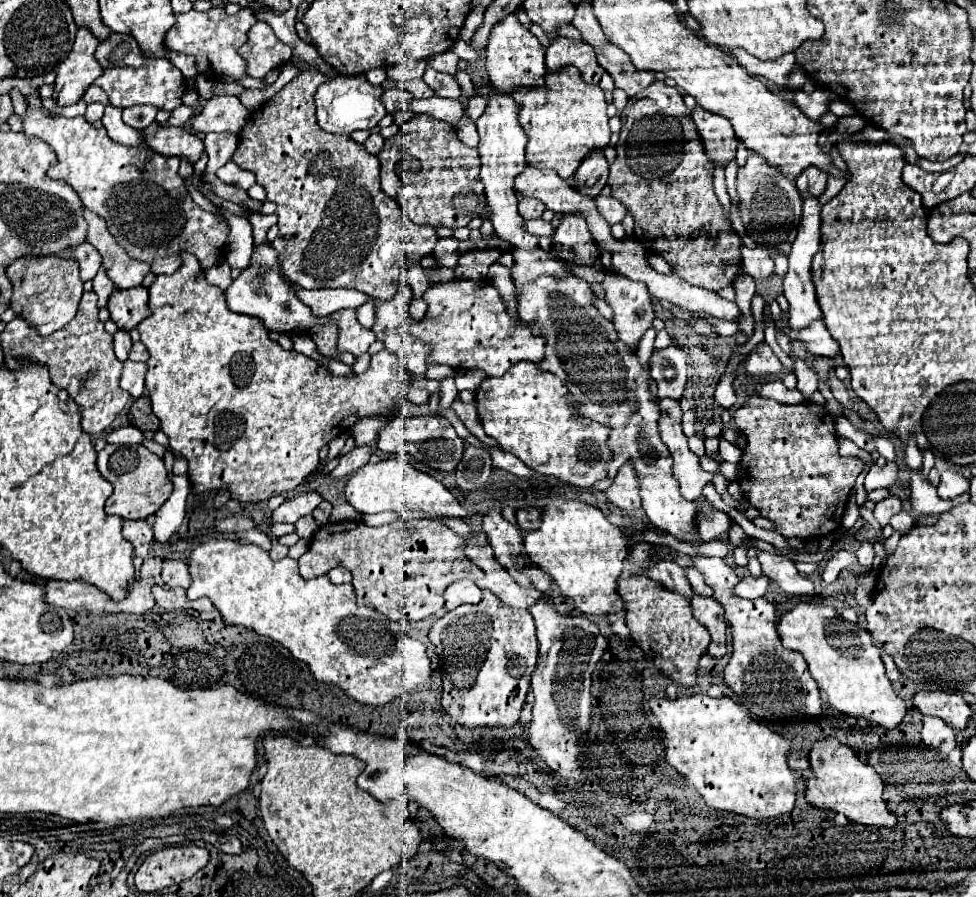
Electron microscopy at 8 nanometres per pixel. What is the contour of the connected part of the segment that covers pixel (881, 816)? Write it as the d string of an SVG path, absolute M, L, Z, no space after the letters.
M824 737L812 743L810 755L810 771L812 777L806 779L806 801L816 807L834 809L836 813L844 813L854 823L876 825L876 827L894 827L896 817L888 811L882 791L884 783L872 765L866 765L856 751L848 745L840 743L836 737Z

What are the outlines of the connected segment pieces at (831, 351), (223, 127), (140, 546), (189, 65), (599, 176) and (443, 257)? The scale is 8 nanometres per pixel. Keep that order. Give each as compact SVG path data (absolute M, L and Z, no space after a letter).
M786 321L782 323L782 329L784 329L784 333L786 333L790 339L806 341L808 351L812 351L814 355L838 357L838 353L840 353L840 349L838 349L840 345L836 343L836 339L832 339L832 335L828 333L828 329L824 327L822 321L814 321L812 327L806 327L806 329L802 329L800 333L794 333Z
M218 95L206 101L200 115L194 117L194 131L200 133L240 133L248 121L250 111L234 95Z
M124 521L122 529L124 539L128 539L134 545L134 555L140 559L150 557L150 545L152 545L152 529L144 521Z
M176 53L176 61L174 61L174 65L184 73L184 77L186 77L186 79L190 79L190 77L196 77L196 75L198 75L198 73L196 73L196 65L194 65L194 59L192 59L192 57L178 55L178 53Z
M600 149L588 155L588 159L584 159L584 163L578 167L574 175L572 185L582 195L594 197L596 193L602 191L602 187L606 185L606 179L608 179L608 161L604 157L604 149Z
M454 237L438 239L434 257L436 257L438 263L444 265L444 267L456 267L454 263L456 263L456 259L458 259L458 239L454 239Z

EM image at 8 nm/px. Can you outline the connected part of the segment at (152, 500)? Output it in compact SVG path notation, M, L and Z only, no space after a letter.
M106 445L98 453L98 471L112 483L114 493L106 501L108 515L120 515L122 519L146 519L156 513L172 493L164 461L150 453L144 445Z

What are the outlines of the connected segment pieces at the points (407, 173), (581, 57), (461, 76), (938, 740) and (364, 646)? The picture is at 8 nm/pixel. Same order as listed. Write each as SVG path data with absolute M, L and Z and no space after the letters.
M416 113L394 137L386 139L376 157L380 159L384 193L396 199L416 225L458 229L482 215L486 195L478 177L480 155L458 139L452 125L426 113Z
M562 35L550 41L546 49L546 67L554 71L564 65L574 65L580 71L584 83L598 85L604 91L614 91L612 77L598 65L596 53L586 41L574 41Z
M461 72L457 74L457 80L460 83L462 90L464 91L465 97L472 97L474 93L476 93L476 87L468 73Z
M924 715L922 717L920 737L922 737L922 743L926 747L934 747L934 749L940 749L940 751L948 753L950 749L954 749L954 737L956 737L956 733L940 717Z
M206 541L196 545L190 551L188 569L192 575L192 585L188 587L188 597L208 597L214 607L222 613L228 623L244 625L260 635L268 635L270 639L282 643L296 659L310 665L312 675L324 683L338 683L350 697L368 705L384 705L414 687L426 683L430 679L432 667L426 645L416 639L408 639L400 627L376 613L370 607L356 605L354 587L332 585L328 575L316 579L302 579L298 573L298 563L290 557L280 561L272 561L268 551L256 543L240 543L240 541Z

